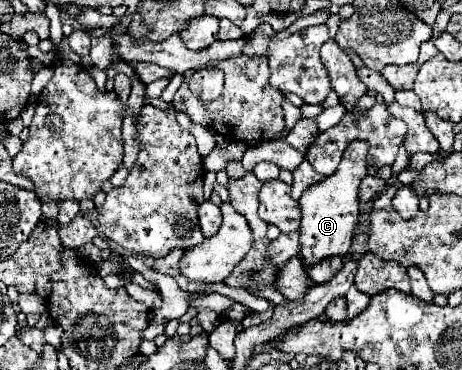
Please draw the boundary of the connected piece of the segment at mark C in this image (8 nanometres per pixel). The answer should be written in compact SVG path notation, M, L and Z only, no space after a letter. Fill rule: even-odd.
M350 143L342 155L342 161L334 175L326 177L324 181L308 187L300 197L302 209L302 223L300 223L300 257L304 265L318 263L324 257L344 255L352 243L352 235L356 229L358 213L360 213L360 199L358 199L358 185L368 173L366 155L368 143Z

